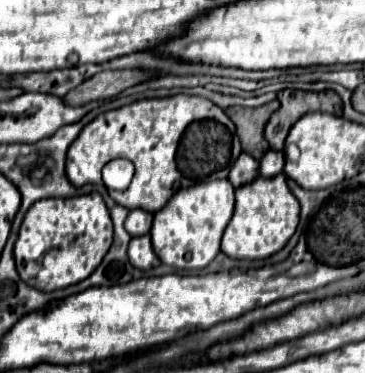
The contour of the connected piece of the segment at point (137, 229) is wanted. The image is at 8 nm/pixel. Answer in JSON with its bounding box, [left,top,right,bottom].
[125,210,153,236]

